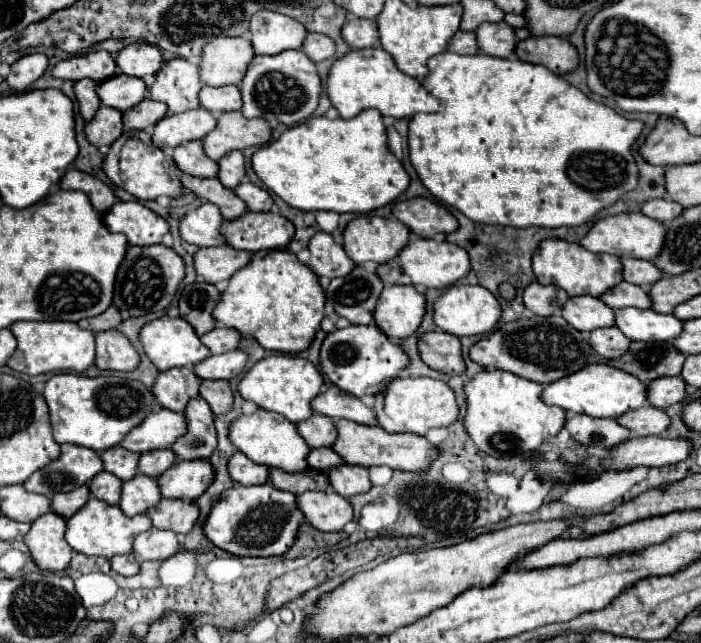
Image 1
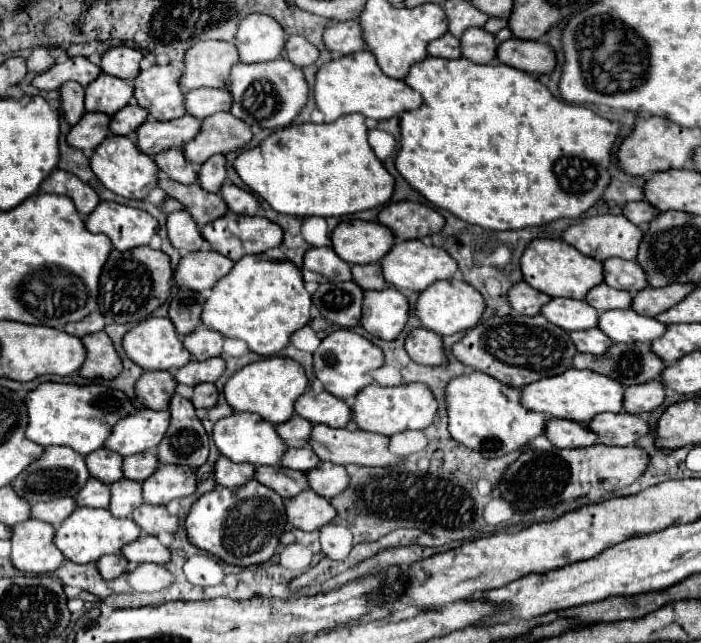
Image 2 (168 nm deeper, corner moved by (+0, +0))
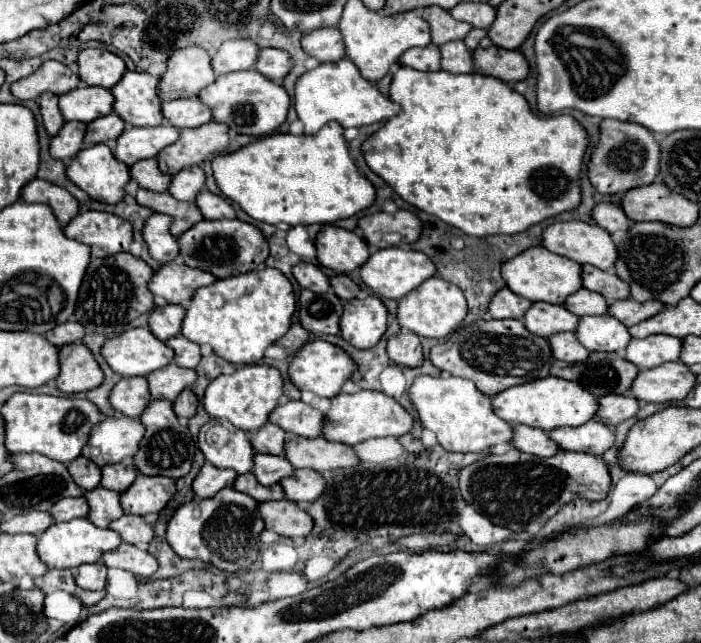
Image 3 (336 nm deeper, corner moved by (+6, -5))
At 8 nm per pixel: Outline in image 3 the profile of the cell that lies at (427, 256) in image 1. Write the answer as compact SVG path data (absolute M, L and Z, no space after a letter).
M384 248L384 250L376 250L370 254L368 262L364 262L360 266L360 278L362 282L378 292L378 296L382 298L392 298L392 300L400 300L402 296L406 296L408 292L412 292L414 288L418 288L424 280L432 278L436 274L434 264L430 262L430 258L422 252L416 250L404 250L404 248Z

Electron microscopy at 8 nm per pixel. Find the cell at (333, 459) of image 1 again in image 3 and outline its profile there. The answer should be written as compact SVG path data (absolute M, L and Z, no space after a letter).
M256 454L254 466L252 466L252 474L262 486L278 484L280 478L286 478L288 474L292 474L292 470L294 468L286 458L272 456L272 454Z

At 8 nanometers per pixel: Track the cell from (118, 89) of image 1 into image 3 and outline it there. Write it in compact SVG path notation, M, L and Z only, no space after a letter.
M78 86L64 96L60 96L60 114L66 122L78 120L78 122L92 122L100 116L106 116L112 112L114 96L110 90L100 86Z

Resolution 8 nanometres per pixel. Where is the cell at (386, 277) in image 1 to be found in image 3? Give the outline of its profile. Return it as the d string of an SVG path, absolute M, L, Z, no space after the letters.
M344 274L332 276L332 278L330 278L330 286L332 286L334 294L336 294L340 300L344 300L344 302L360 296L360 288L358 288L348 276L344 276Z

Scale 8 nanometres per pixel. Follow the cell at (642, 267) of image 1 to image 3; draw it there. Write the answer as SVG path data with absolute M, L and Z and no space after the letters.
M582 266L582 286L586 290L602 294L608 302L628 298L628 284L622 282L614 272L602 272L594 266Z

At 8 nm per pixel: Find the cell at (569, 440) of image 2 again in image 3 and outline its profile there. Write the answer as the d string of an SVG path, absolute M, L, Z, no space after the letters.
M512 424L512 432L514 432L512 446L520 452L536 456L552 456L560 450L544 430L536 430L524 424Z

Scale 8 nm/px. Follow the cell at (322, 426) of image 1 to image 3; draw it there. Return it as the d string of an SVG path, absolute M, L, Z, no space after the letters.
M268 422L256 432L252 432L248 438L252 442L254 452L266 452L266 454L280 454L284 450L284 430L280 430L276 424Z

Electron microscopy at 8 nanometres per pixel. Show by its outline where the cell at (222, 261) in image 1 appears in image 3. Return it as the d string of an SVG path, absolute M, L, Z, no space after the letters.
M168 262L154 272L148 290L154 294L155 306L178 304L186 309L194 292L214 280L216 278L204 274L204 270L194 270L182 262Z

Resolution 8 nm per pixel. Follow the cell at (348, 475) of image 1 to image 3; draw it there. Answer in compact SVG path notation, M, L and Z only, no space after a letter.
M294 470L292 476L282 478L284 496L292 502L312 502L324 492L324 478L314 470Z

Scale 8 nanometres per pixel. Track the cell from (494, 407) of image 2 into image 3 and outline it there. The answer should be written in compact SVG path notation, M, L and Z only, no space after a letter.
M418 376L408 388L408 396L418 412L422 428L432 430L440 446L448 452L488 452L492 444L510 442L512 438L512 426L492 412L490 398L478 392L470 380L454 376Z

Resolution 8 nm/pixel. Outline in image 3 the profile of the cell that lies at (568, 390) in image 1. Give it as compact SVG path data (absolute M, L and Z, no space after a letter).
M548 376L548 378L540 378L536 382L512 386L508 390L496 394L492 398L492 408L494 408L494 414L508 424L526 424L526 426L550 432L554 428L562 428L562 426L572 428L572 426L580 426L588 420L596 420L598 402L578 382Z

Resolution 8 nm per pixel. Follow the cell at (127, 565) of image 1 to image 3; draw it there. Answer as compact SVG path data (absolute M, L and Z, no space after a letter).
M94 562L88 566L78 566L74 570L76 584L84 590L104 590L106 584L106 566L102 562Z

